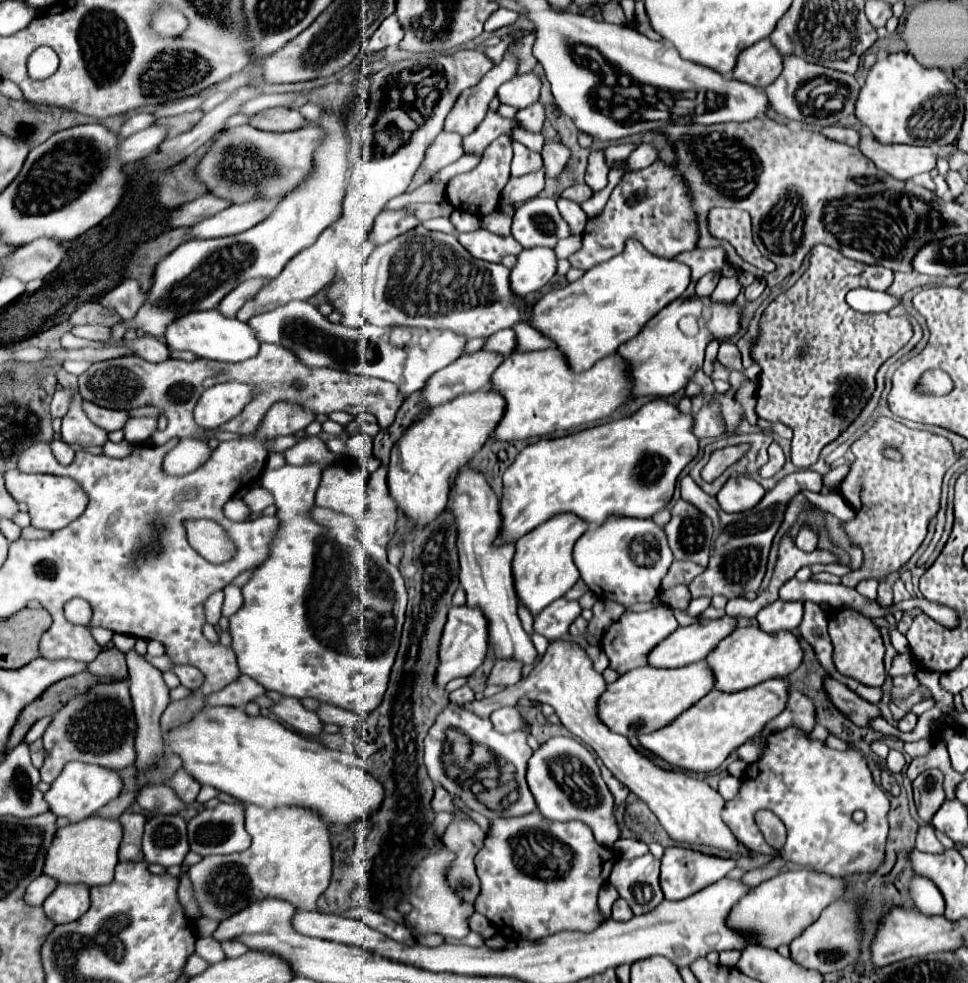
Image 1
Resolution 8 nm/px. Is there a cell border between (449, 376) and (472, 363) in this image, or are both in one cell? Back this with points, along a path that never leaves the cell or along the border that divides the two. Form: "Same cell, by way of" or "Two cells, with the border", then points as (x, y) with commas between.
Same cell, by way of (460, 365)

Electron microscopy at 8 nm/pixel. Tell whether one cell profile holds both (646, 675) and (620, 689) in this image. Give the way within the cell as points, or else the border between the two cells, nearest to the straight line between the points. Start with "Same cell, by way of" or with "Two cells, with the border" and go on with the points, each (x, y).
Same cell, by way of (631, 678)

